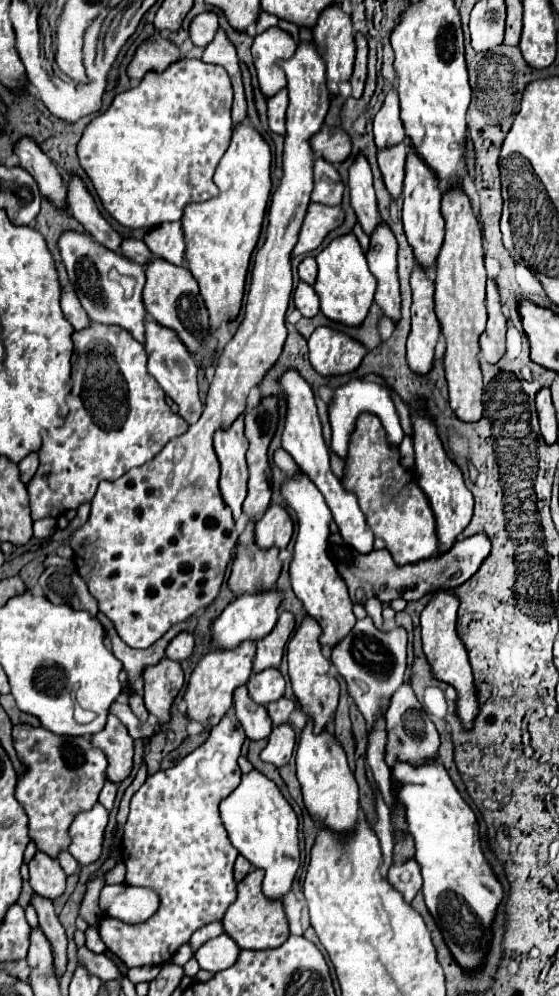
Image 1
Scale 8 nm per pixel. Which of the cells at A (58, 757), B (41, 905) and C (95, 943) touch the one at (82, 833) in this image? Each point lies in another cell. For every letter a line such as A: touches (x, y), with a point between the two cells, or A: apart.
A: touches (73, 820)
B: apart
C: apart

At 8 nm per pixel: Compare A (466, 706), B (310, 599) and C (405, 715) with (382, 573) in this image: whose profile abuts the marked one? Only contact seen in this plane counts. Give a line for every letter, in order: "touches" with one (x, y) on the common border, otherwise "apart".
A: touches (443, 589)
B: touches (337, 570)
C: apart

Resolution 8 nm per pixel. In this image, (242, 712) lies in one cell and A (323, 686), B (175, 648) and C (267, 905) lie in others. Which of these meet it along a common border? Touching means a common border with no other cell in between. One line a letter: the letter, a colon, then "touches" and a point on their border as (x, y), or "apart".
A: apart
B: apart
C: apart

